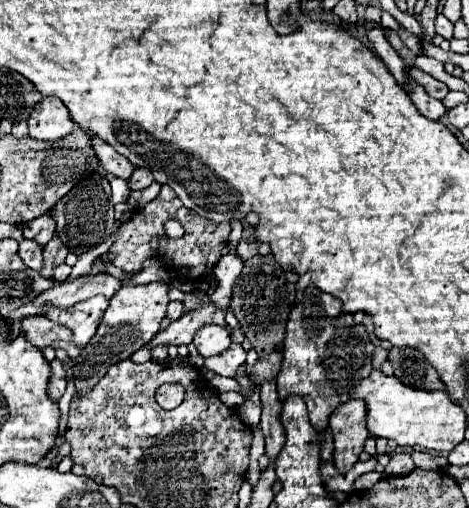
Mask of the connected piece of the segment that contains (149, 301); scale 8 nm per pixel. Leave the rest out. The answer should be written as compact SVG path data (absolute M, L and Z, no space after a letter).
M178 279L170 285L148 283L148 285L120 287L120 291L110 299L110 307L106 309L94 339L82 349L82 355L76 359L74 375L76 375L76 391L80 395L86 395L86 391L90 391L102 379L102 375L106 375L110 365L128 359L134 351L144 347L160 331L160 321L166 317L166 307L170 303L168 293L172 287L180 291L194 291L194 283L190 283L190 279Z

